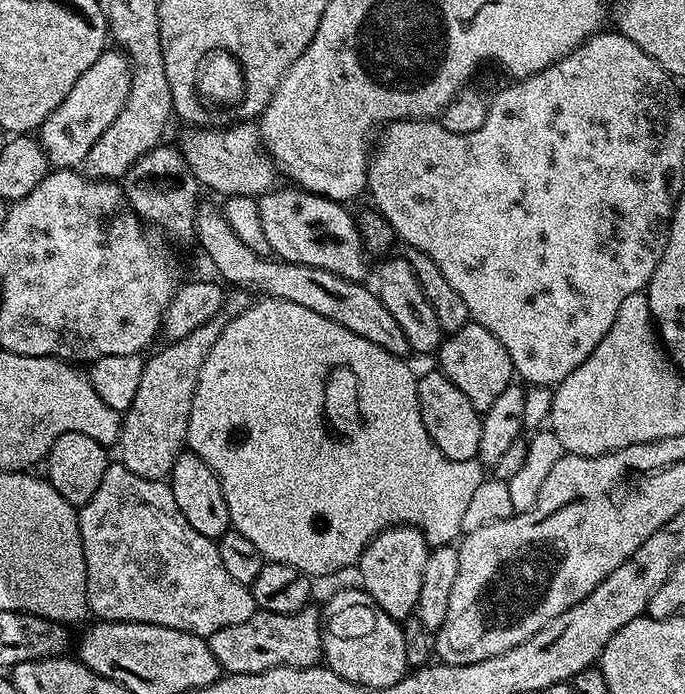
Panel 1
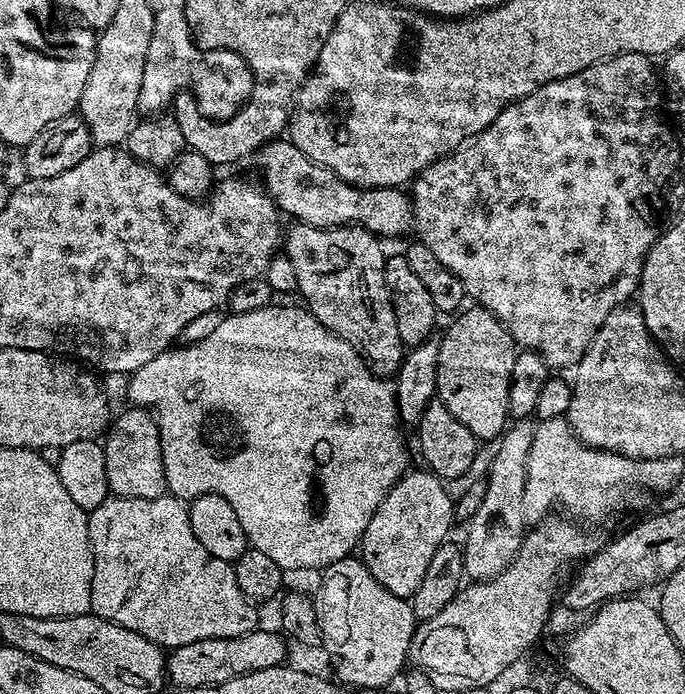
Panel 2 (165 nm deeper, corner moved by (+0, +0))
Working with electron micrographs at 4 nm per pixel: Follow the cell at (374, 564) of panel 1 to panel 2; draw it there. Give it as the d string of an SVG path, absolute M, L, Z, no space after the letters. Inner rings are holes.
M427 470L409 471L385 492L370 526L358 545L359 559L390 590L390 594L410 598L430 567L430 557L438 546L449 539L448 531L454 525L454 500L446 489L445 481Z

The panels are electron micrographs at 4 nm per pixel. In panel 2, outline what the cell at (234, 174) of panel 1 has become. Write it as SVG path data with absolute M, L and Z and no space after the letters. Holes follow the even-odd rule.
M277 138L269 144L263 144L254 153L255 160L264 191L285 217L293 216L293 221L315 228L340 228L343 224L356 224L377 238L404 236L413 231L412 202L407 191L400 188L359 188L348 184L338 178L334 170L326 170L326 166L315 164L310 158L306 158L306 154L302 154L302 150L298 150L298 146L294 146L288 138Z

